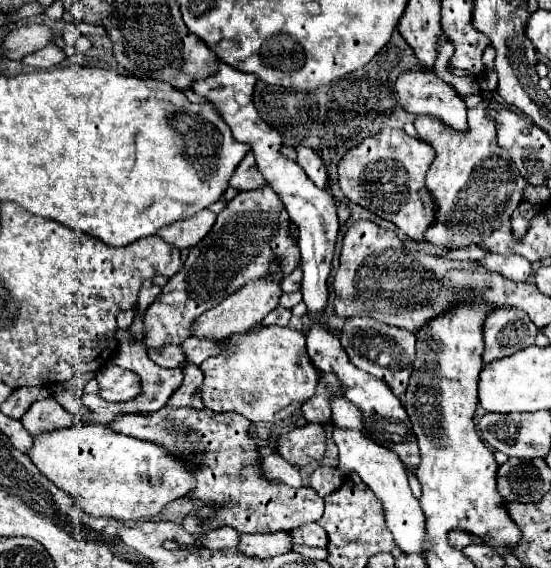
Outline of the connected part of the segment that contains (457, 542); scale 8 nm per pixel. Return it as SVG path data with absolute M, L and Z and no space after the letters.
M451 531L451 533L449 533L449 545L461 551L461 549L465 549L467 545L471 545L471 539L469 539L469 535L467 535L465 531Z

